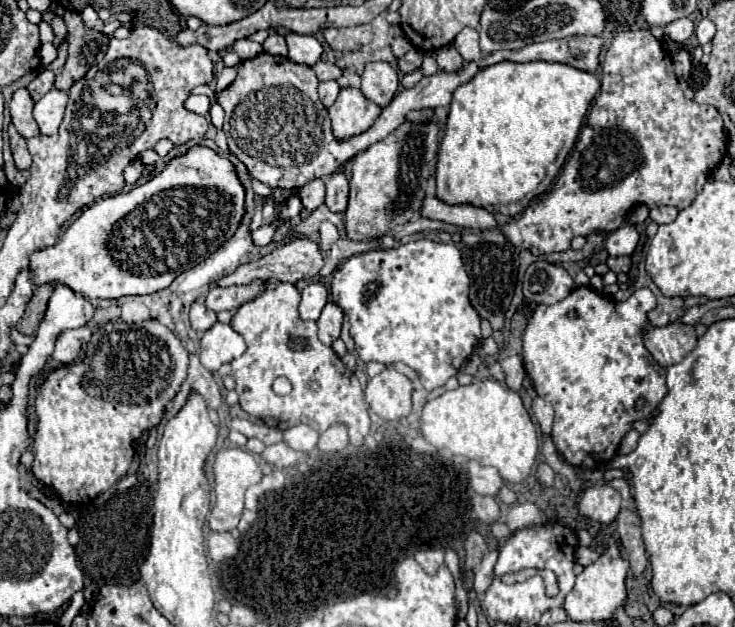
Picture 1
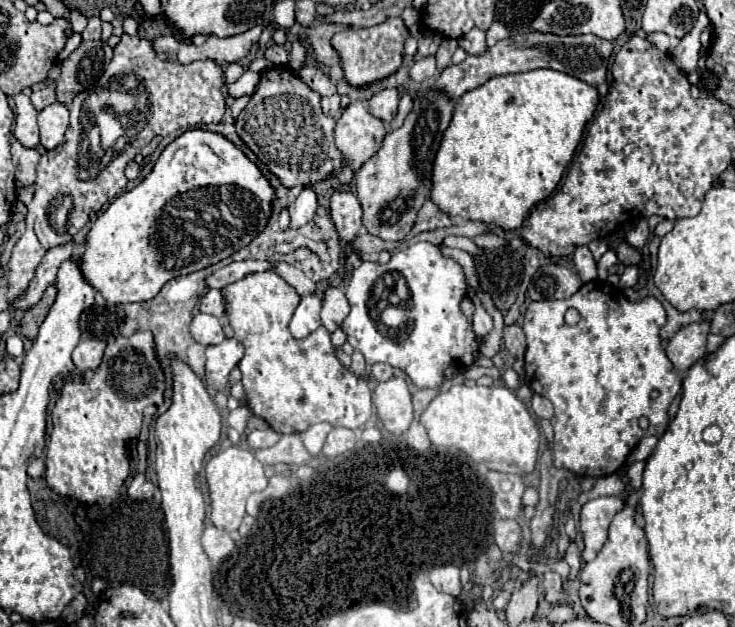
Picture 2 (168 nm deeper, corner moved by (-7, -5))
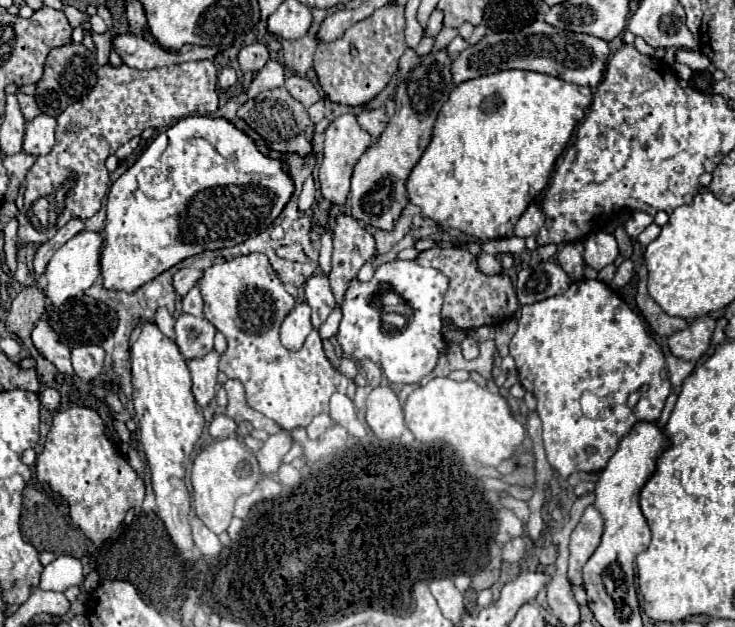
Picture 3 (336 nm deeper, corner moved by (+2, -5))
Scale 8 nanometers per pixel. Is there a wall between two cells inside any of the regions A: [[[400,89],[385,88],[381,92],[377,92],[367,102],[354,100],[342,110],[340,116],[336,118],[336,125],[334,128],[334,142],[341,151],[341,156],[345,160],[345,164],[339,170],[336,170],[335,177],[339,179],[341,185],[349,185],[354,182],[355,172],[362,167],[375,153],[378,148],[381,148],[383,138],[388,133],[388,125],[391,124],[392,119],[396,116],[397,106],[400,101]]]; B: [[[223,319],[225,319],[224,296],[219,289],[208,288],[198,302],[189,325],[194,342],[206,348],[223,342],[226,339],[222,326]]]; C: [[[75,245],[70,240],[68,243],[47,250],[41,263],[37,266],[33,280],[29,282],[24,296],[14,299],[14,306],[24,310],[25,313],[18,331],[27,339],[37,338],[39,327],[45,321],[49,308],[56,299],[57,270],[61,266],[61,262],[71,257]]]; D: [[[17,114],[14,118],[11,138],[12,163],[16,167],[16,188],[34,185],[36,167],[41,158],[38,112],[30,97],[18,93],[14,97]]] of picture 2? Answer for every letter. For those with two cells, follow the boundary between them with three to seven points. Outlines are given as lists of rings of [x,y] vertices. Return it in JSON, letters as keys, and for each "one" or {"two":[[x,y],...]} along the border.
{"A":{"two":[[366,102],[368,110],[387,126]]},"B":{"two":[[196,310],[213,314],[222,319]]},"C":{"two":[[54,284],[51,283],[44,290],[40,299],[24,310]]},"D":{"two":[[13,137],[24,146],[39,147]]}}

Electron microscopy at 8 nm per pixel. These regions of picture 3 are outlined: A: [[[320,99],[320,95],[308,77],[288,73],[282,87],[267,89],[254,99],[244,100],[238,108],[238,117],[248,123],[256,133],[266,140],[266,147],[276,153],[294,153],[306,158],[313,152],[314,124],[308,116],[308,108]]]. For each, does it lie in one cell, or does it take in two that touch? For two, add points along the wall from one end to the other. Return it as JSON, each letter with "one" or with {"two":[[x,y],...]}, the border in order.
{"A":{"two":[[282,86],[295,98],[307,108]]}}

